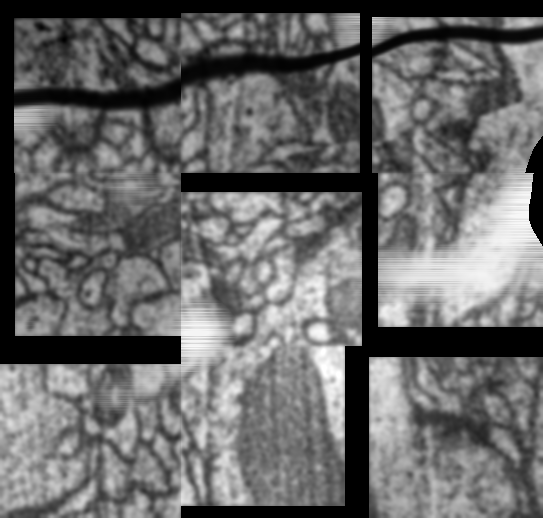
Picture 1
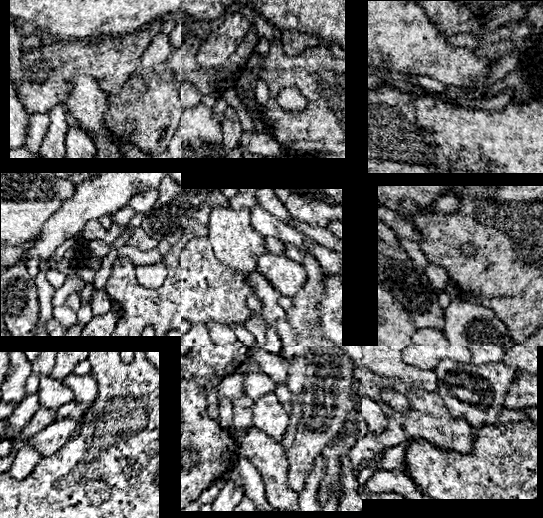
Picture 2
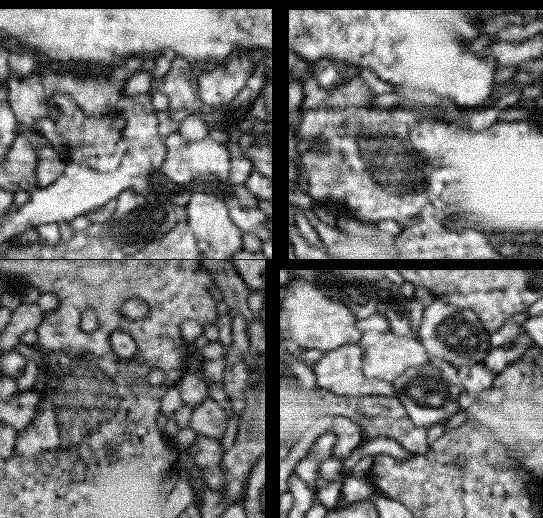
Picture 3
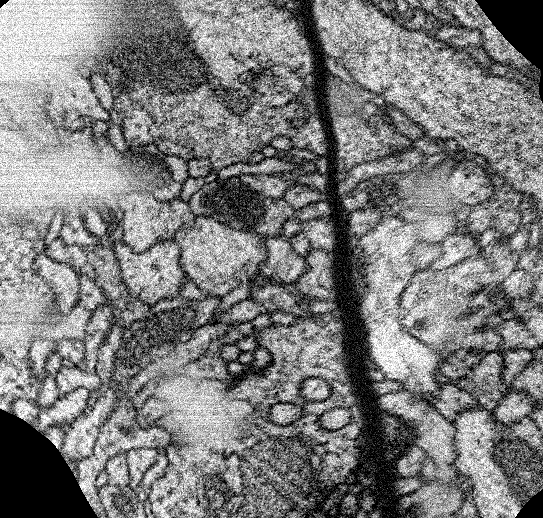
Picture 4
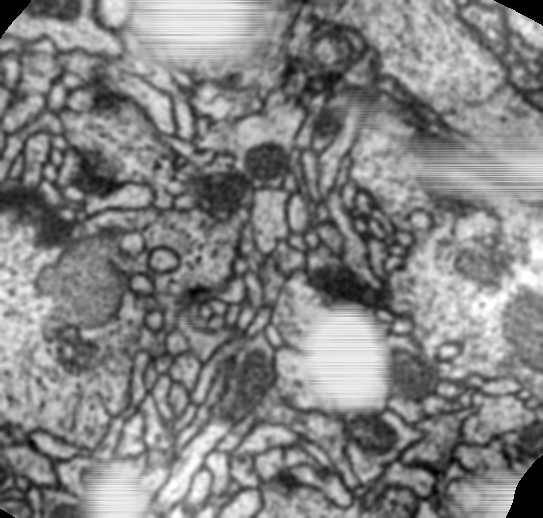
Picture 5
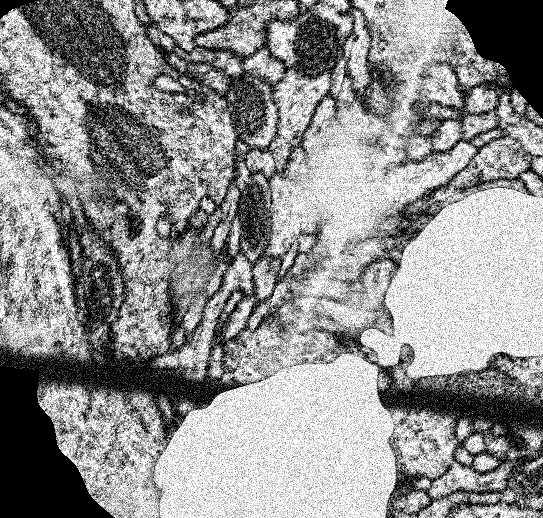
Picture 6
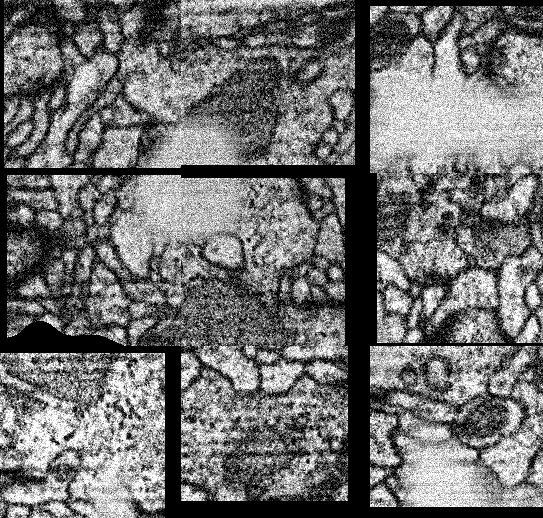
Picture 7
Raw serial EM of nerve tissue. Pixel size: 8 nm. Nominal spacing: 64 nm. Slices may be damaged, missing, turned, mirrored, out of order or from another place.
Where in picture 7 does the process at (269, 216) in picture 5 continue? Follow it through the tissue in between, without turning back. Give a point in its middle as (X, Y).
(114, 162)

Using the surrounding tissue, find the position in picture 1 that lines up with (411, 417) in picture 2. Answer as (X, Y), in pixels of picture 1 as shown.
(82, 299)

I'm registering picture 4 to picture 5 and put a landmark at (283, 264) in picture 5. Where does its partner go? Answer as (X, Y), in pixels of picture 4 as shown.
(279, 268)

